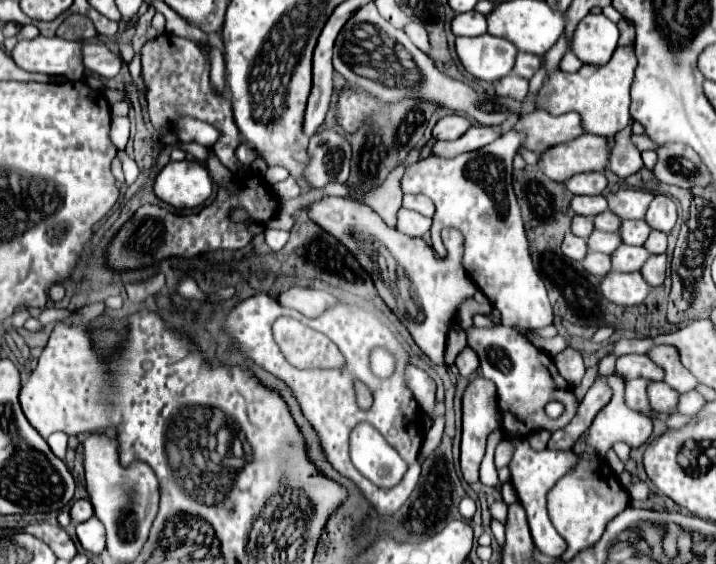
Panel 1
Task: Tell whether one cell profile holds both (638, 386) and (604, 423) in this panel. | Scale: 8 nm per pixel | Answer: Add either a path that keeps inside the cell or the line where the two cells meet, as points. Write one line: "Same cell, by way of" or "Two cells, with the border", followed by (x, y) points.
Two cells, with the border (626, 381), (626, 405), (629, 406), (630, 409), (636, 410), (638, 413), (641, 414), (646, 414), (650, 419), (652, 419)

